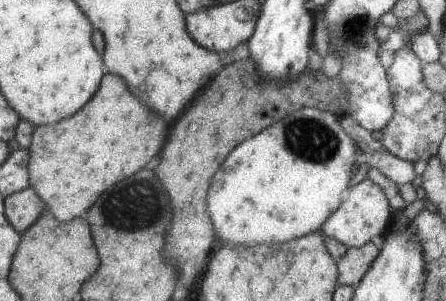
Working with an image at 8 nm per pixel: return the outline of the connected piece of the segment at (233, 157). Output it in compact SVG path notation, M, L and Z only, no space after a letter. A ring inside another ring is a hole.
M304 107L244 140L234 148L214 174L208 190L208 210L216 236L238 244L282 244L320 230L342 204L346 190L356 181L352 174L356 143L330 111Z

